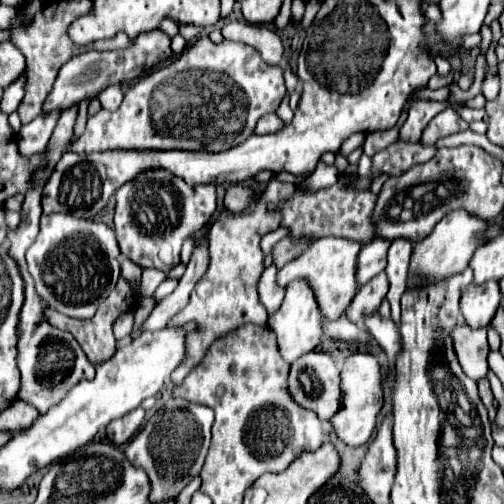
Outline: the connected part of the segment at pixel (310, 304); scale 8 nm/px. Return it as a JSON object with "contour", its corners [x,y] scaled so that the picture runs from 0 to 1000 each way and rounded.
{"contour":[[[581,558],[577,565],[569,565],[569,585],[565,585],[562,605],[546,621],[538,621],[534,637],[530,637],[530,649],[550,669],[554,700],[569,720],[581,720],[585,712],[621,696],[637,681],[637,665],[641,665],[637,633],[641,633],[641,625],[625,601],[613,562],[609,558]]]}

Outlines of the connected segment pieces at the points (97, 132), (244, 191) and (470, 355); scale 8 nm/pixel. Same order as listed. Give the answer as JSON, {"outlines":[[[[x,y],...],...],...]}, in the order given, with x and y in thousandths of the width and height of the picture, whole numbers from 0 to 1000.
{"outlines":[[[[403,69],[387,89],[375,89],[351,121],[343,117],[335,129],[284,149],[264,173],[256,173],[232,220],[212,224],[208,216],[200,216],[192,228],[177,232],[169,264],[141,284],[137,300],[149,300],[157,308],[216,296],[446,300],[482,284],[482,276],[494,276],[510,240],[530,224],[546,224],[565,185],[569,181],[558,133],[526,125],[502,93],[450,77],[427,89],[411,69]]],[[[458,367],[446,385],[446,411],[458,423],[482,423],[498,411],[502,379],[486,367]]],[[[911,641],[907,653],[899,657],[899,685],[911,704],[919,736],[938,756],[966,752],[966,740],[970,740],[966,653],[935,653],[935,649]]]]}

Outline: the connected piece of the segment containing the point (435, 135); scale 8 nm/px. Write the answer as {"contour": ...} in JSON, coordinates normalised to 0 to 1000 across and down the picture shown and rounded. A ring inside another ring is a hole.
{"contour":[[[879,216],[871,228],[855,236],[855,244],[843,252],[835,268],[839,288],[859,288],[871,272],[911,264],[923,256],[923,240],[903,224],[903,216]]]}

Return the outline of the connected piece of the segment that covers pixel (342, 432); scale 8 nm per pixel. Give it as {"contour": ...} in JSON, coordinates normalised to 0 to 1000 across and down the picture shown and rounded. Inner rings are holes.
{"contour":[[[704,700],[688,708],[677,732],[677,812],[657,831],[669,867],[696,887],[724,883],[748,847],[748,823],[756,808],[760,772],[756,772],[756,724],[748,708],[736,700]]]}

